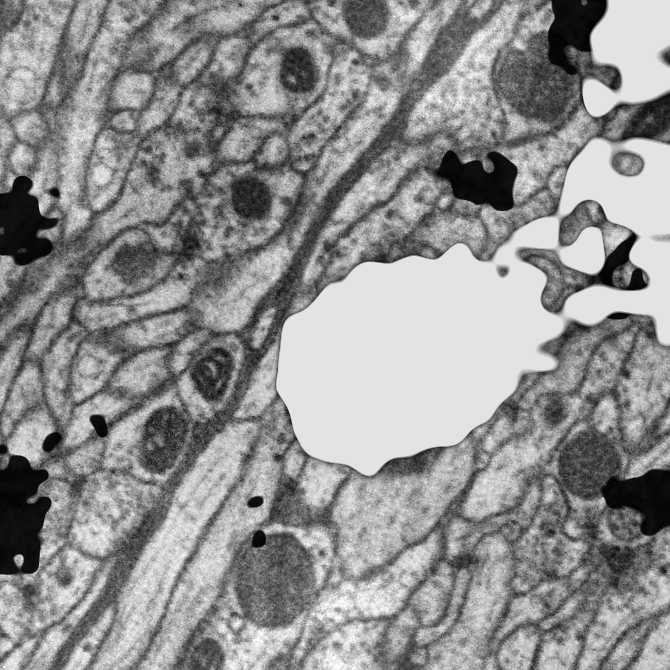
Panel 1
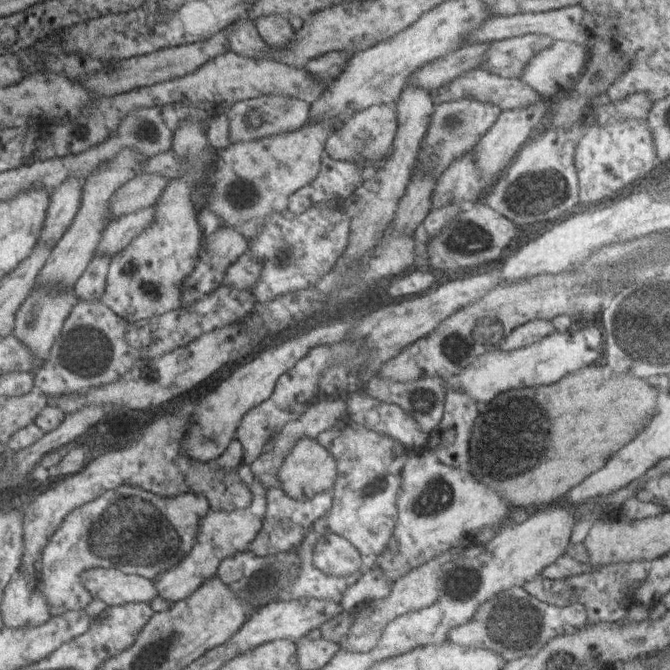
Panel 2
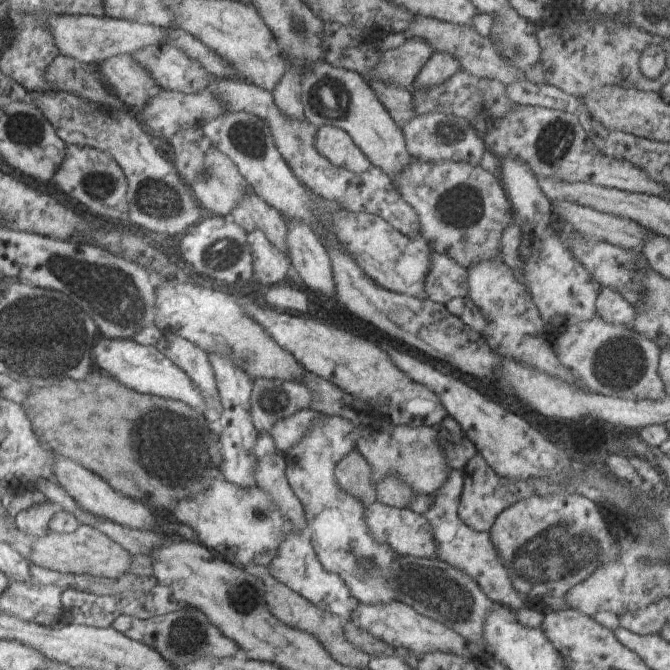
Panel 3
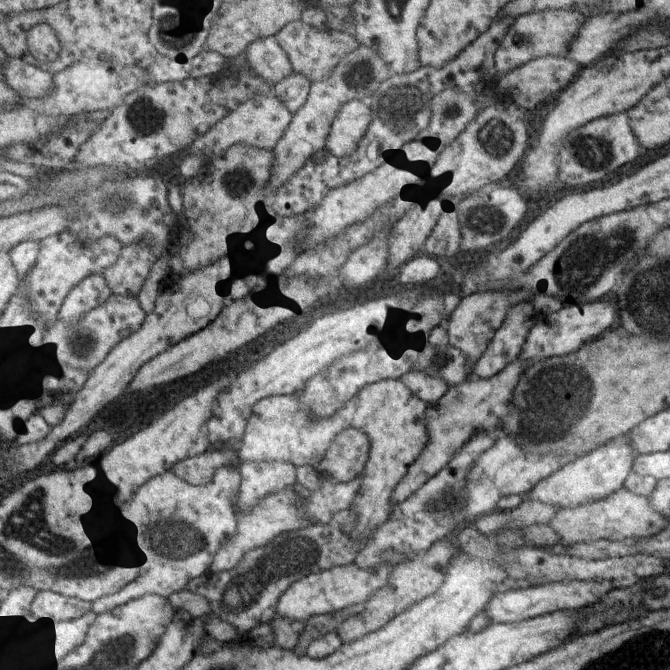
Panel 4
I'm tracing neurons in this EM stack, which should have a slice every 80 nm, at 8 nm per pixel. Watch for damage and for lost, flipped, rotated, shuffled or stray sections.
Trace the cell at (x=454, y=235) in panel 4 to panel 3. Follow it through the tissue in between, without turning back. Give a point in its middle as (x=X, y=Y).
(x=270, y=266)

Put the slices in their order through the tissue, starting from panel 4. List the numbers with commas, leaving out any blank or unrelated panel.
4, 3, 2, 1

